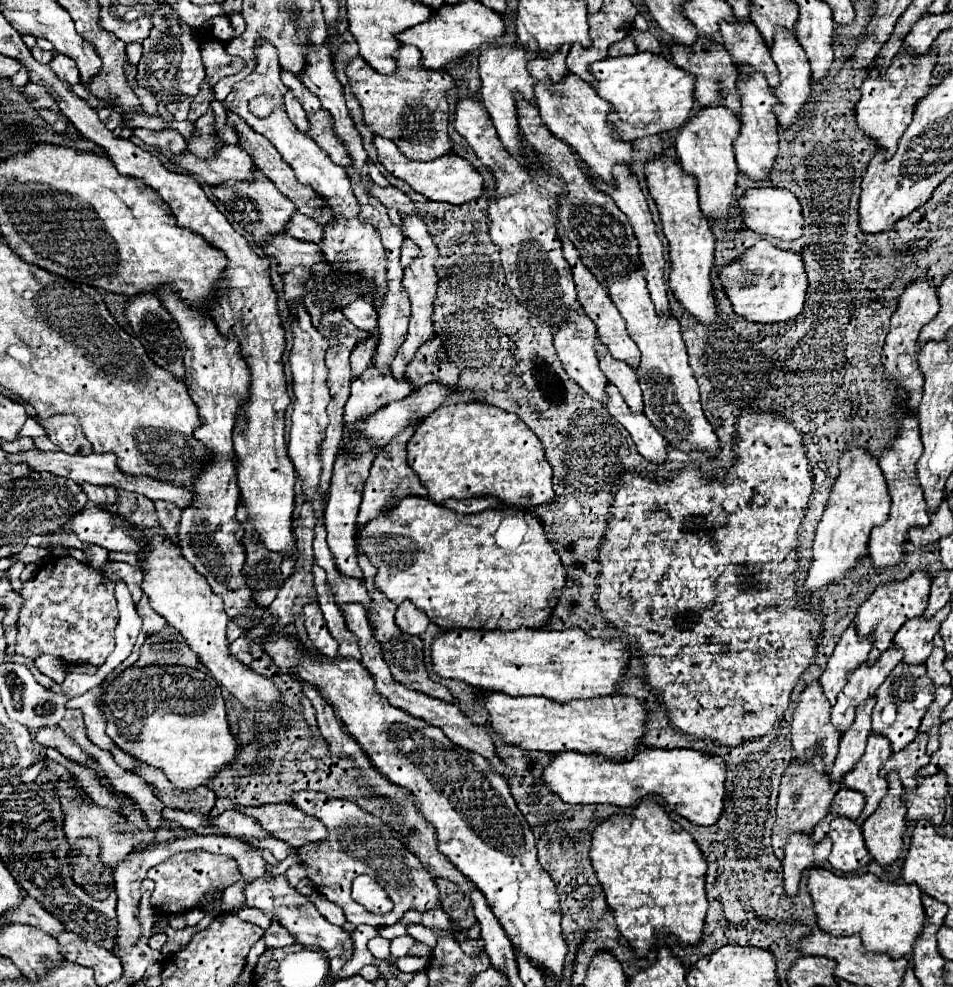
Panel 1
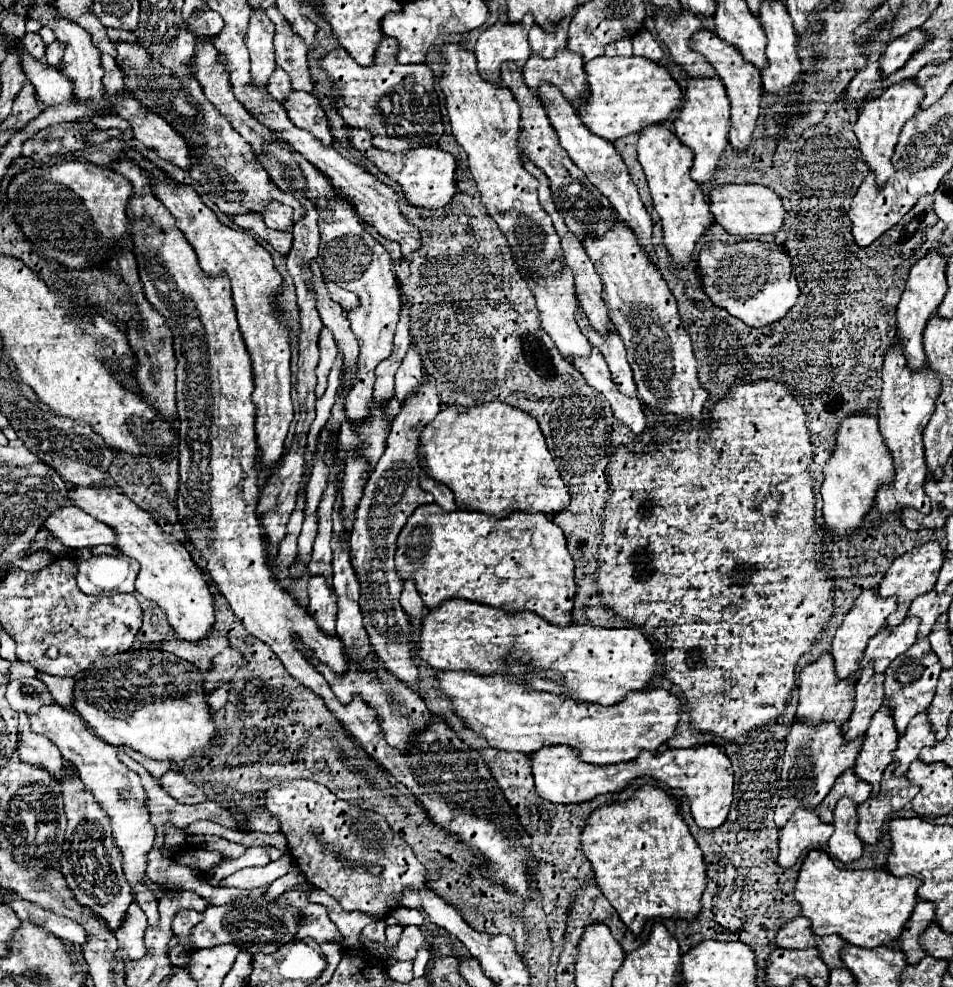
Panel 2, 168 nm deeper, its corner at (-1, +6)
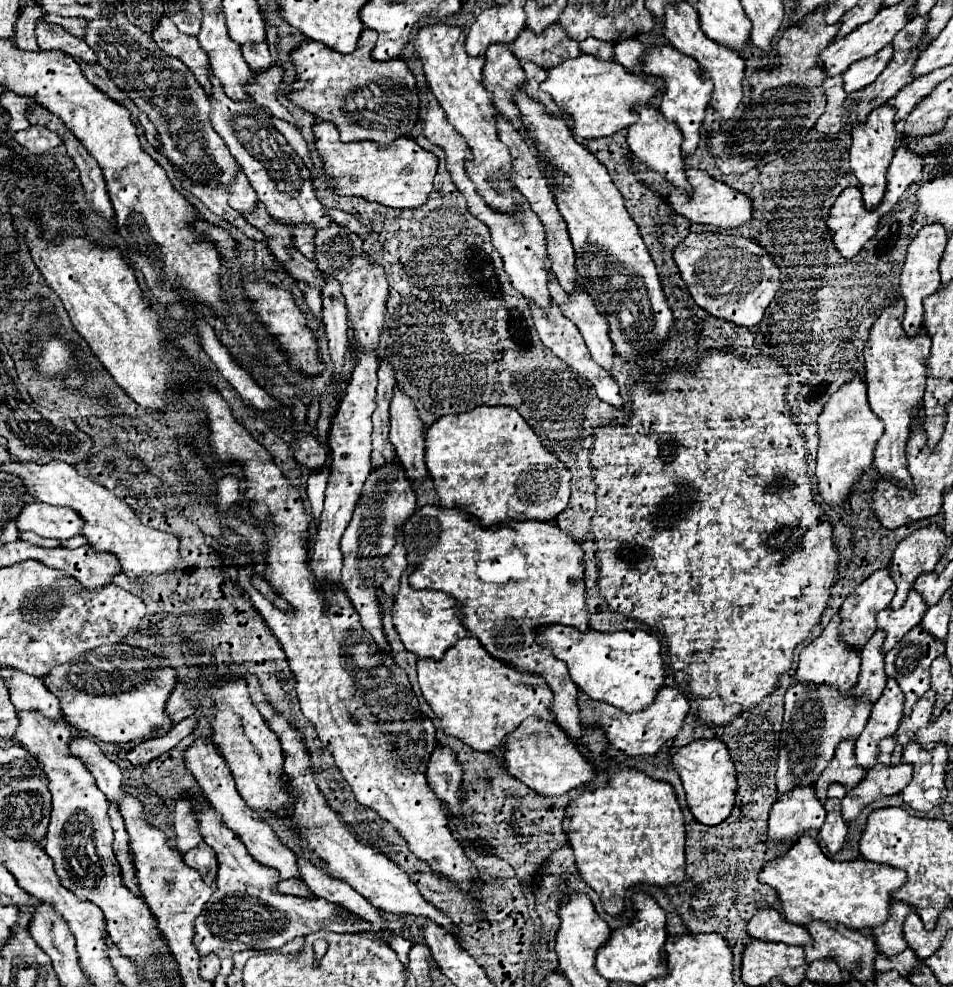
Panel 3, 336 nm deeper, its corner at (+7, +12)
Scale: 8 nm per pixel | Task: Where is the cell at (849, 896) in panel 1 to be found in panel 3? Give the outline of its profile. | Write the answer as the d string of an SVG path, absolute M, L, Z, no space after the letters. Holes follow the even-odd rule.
M803 834L785 854L761 868L759 882L771 886L777 892L781 900L781 912L793 924L823 920L859 930L887 922L891 892L907 882L907 874L901 868L867 862L863 858L851 862L829 860L821 852L817 840Z

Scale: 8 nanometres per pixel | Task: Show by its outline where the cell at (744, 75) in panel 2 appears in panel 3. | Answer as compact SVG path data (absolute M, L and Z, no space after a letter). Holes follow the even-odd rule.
M679 2L679 4L671 4L665 8L665 18L663 18L663 34L665 38L677 48L681 50L683 54L691 56L697 60L699 68L701 68L701 76L711 80L713 82L713 92L711 92L711 106L721 114L721 118L731 118L743 98L743 88L741 88L741 80L743 80L743 70L745 70L745 62L743 58L715 42L715 40L709 40L703 30L699 28L699 18L697 18L697 12L691 4L687 2Z

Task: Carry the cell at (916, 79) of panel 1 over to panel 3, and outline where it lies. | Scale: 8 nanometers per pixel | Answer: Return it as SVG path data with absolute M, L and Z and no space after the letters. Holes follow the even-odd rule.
M883 104L881 108L875 108L875 112L871 112L871 116L867 116L867 124L859 124L859 128L855 128L853 142L851 142L851 172L855 174L855 178L861 182L861 192L863 192L863 202L865 208L873 210L881 204L885 190L887 190L887 178L885 172L891 164L893 158L893 150L895 150L895 140L897 140L897 132L895 132L895 110L889 108L887 104Z

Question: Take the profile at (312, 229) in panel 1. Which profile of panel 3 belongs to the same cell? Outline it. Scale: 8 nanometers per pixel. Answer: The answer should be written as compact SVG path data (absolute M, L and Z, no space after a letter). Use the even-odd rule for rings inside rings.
M241 168L235 174L235 180L227 186L227 192L229 192L229 206L235 208L237 212L251 212L251 208L255 208L257 204L257 194L251 188L249 180L243 176Z

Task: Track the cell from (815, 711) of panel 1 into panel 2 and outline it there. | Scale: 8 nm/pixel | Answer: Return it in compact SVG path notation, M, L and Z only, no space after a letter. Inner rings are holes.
M825 652L817 662L805 666L799 676L799 706L797 706L797 720L805 722L807 726L819 726L823 722L833 722L843 726L849 720L853 710L853 680L837 680L835 666L831 662L831 654Z

